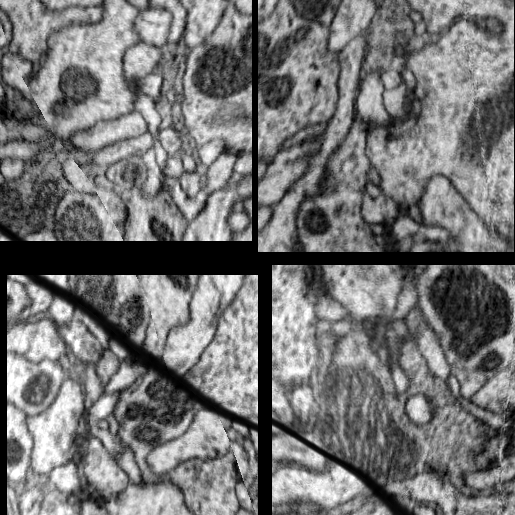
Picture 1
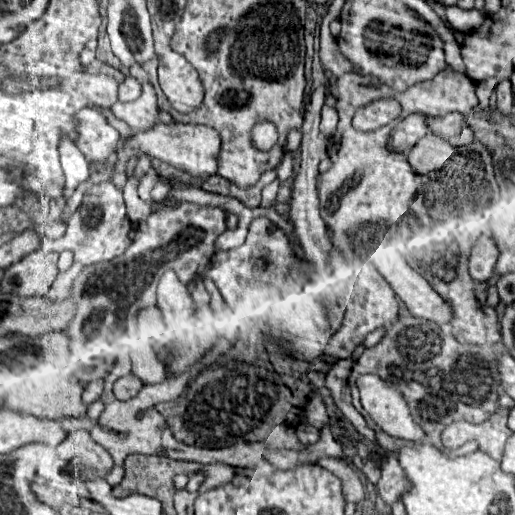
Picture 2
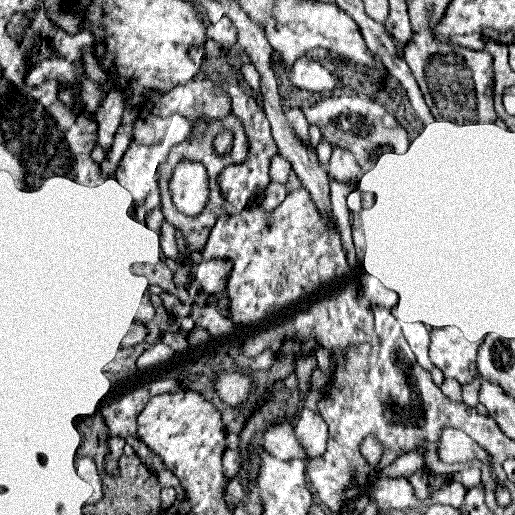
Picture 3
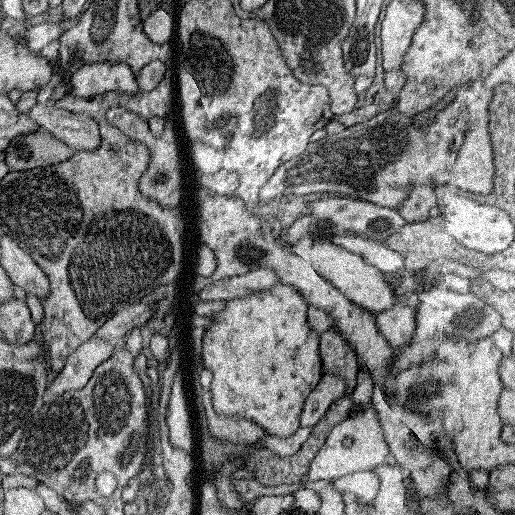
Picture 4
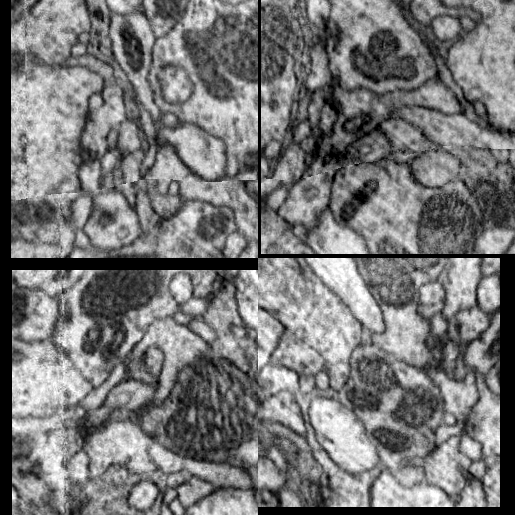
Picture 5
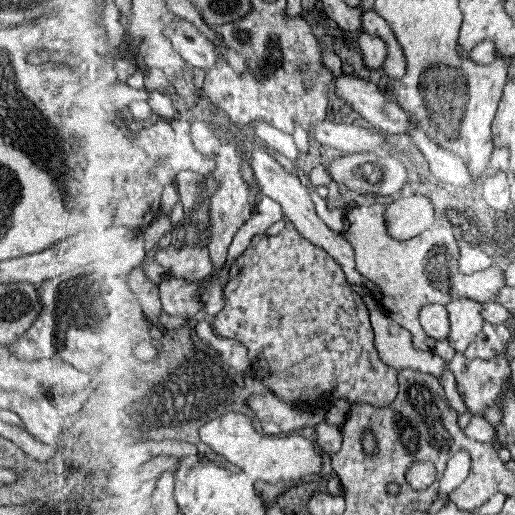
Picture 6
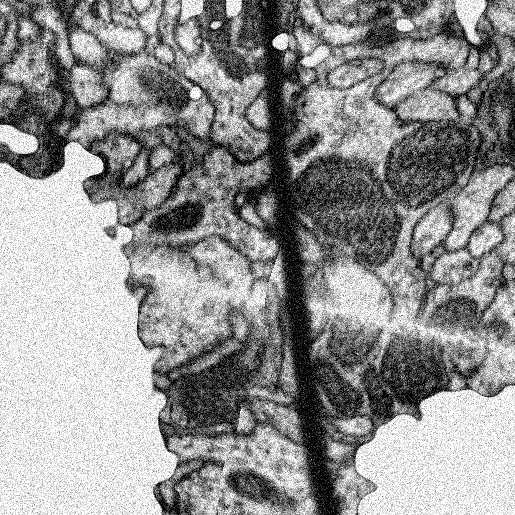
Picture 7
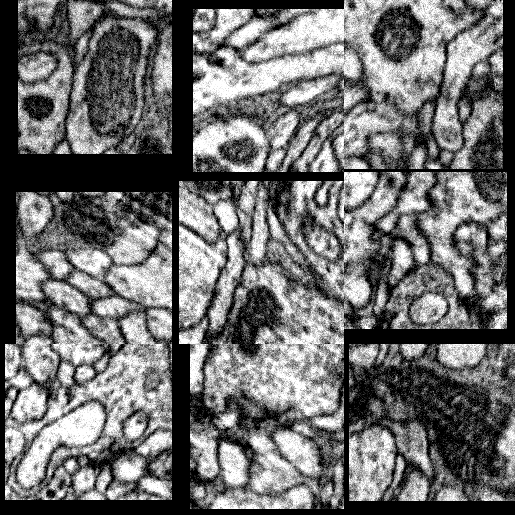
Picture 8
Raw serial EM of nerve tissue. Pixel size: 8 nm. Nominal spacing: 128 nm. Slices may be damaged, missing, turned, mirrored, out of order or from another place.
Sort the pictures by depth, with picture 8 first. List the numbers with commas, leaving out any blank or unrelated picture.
8, 3, 6, 1, 5, 2, 7, 4

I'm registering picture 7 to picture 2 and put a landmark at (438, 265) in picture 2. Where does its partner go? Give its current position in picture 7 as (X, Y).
(372, 249)

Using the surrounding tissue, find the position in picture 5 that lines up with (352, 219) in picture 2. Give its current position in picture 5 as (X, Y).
(362, 222)

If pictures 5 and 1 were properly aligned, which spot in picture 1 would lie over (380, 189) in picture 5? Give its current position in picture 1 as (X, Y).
(143, 213)

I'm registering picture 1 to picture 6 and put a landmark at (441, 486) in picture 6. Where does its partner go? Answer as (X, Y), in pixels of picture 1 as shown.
(140, 469)

